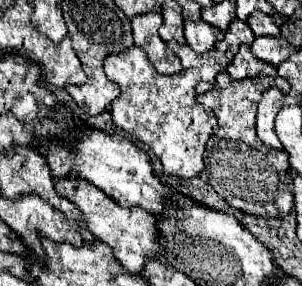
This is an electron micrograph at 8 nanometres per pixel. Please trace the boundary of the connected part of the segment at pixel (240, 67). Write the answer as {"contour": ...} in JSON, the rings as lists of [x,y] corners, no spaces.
{"contour":[[[240,45],[238,53],[234,55],[232,63],[228,65],[228,75],[234,77],[234,79],[244,79],[244,77],[260,77],[260,75],[270,75],[274,77],[276,75],[276,67],[274,65],[268,65],[260,59],[256,59],[252,53],[250,53],[250,47],[248,45]]]}

